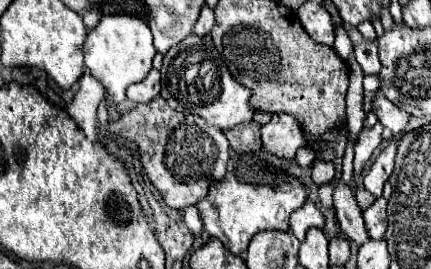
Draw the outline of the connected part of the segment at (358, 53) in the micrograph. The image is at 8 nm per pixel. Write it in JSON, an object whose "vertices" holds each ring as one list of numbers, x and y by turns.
{"vertices":[[362,42,354,48,354,56,362,66,364,74,378,74,380,72,380,58,378,58,378,44,376,42]]}

